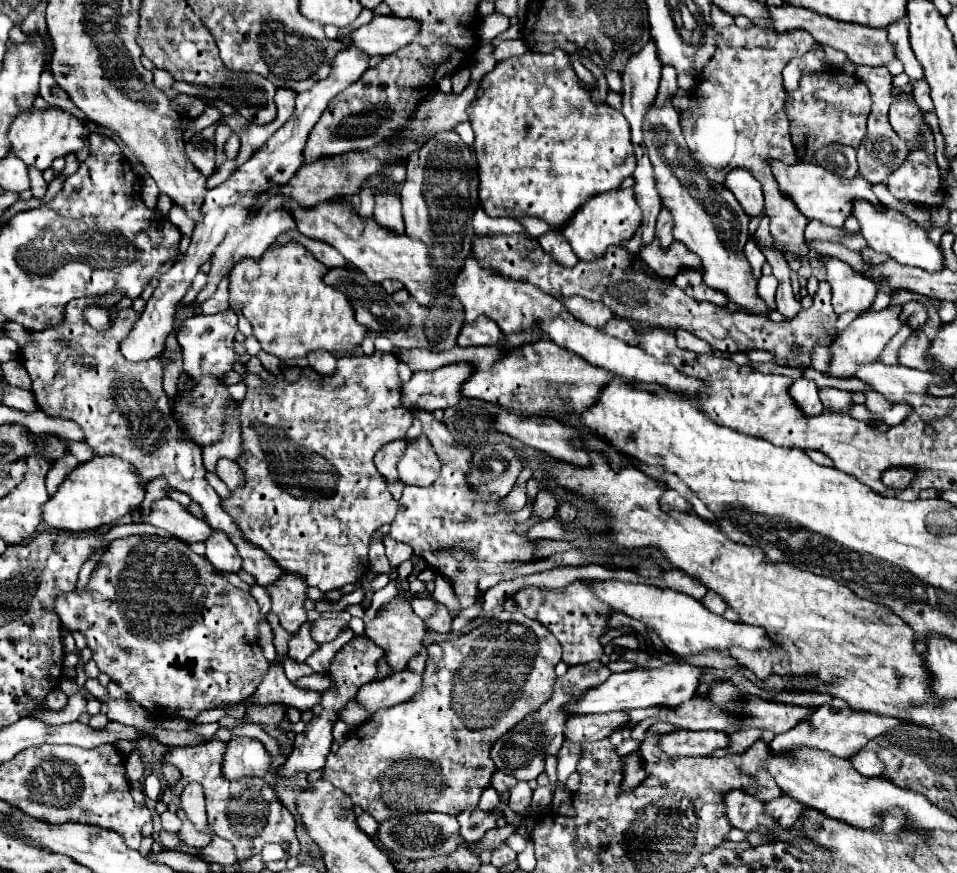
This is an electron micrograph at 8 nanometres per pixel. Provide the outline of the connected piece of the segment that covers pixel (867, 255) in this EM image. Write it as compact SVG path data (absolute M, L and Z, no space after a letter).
M863 247L863 249L859 251L859 255L863 257L863 261L865 261L867 265L881 265L881 263L889 261L887 255L879 255L879 253L875 253L875 251L869 249L869 247Z

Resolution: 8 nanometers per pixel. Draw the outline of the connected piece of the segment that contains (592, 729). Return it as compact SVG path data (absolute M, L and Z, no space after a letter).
M599 713L589 717L569 717L565 721L565 739L575 743L599 741L629 721L627 713Z

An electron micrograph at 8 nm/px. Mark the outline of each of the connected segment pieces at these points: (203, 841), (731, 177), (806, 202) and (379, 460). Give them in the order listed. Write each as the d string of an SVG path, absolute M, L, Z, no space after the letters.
M183 809L177 811L177 817L179 817L181 823L183 823L183 827L181 827L181 831L179 831L181 843L185 843L185 845L189 845L189 847L195 847L195 849L201 849L201 847L205 847L205 845L211 843L211 835L197 831L195 825L193 825L193 823L187 819L187 815L183 813Z
M731 169L725 175L723 187L729 189L735 199L741 203L745 213L749 217L755 217L763 211L763 193L761 193L761 183L753 177L751 171L747 169Z
M769 161L773 169L773 177L779 183L781 193L803 213L807 219L817 219L825 225L831 227L843 227L843 221L847 215L851 215L851 201L853 199L867 199L877 209L881 209L881 203L871 191L871 183L865 181L863 177L853 177L845 179L835 173L829 173L827 169L819 165L809 165L809 163L797 163L797 165L787 165L783 161Z
M405 441L387 443L387 445L375 455L375 467L377 467L377 471L381 471L383 477L385 477L385 473L387 473L387 477L385 477L387 481L399 481L399 477L397 477L397 463L399 463L405 447L407 447Z

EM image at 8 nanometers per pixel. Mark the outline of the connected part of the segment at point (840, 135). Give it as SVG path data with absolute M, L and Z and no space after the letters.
M829 69L821 73L821 77L801 77L797 93L787 97L785 111L791 123L791 139L797 157L801 161L815 163L813 153L829 143L859 147L865 137L865 125L871 111L871 93L857 77Z

